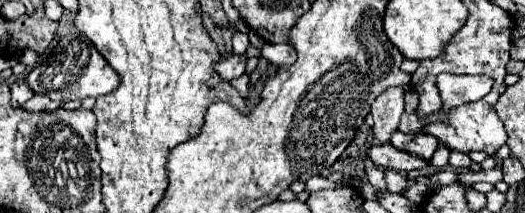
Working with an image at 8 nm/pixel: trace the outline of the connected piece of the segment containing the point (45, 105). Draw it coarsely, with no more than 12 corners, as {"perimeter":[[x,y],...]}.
{"perimeter":[[34,95],[24,103],[26,111],[54,111],[62,101]]}

